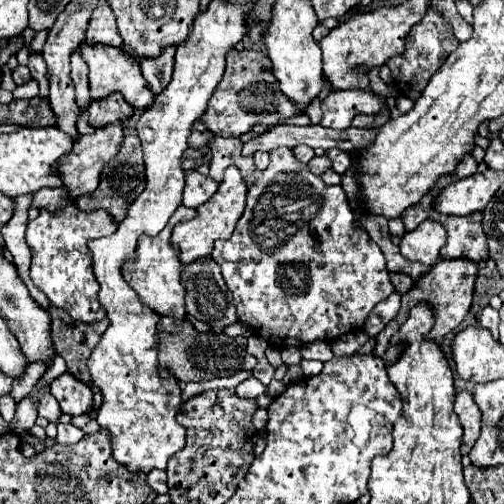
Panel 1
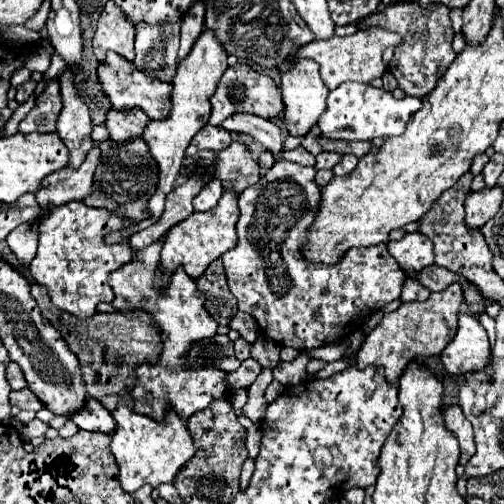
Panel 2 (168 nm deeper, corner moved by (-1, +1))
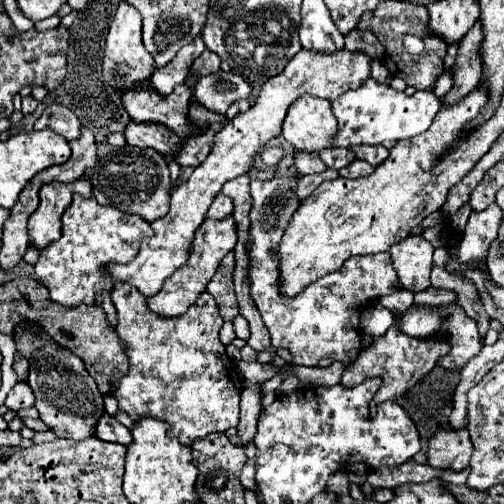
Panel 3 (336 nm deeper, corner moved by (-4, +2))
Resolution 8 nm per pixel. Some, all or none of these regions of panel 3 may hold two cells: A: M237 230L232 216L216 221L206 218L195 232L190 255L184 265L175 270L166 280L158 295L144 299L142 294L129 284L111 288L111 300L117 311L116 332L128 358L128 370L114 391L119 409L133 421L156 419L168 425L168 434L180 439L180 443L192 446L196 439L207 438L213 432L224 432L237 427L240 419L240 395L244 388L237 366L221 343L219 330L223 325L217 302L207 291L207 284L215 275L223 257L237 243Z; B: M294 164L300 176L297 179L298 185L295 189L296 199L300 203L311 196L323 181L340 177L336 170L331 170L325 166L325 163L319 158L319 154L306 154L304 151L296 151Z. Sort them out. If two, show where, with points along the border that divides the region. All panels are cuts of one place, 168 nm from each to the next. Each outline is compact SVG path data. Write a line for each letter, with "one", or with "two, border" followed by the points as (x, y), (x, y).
A: two, border (206, 289), (187, 310), (177, 316), (166, 317), (155, 314), (146, 306), (147, 300)
B: two, border (327, 167), (322, 173), (302, 174), (300, 176)

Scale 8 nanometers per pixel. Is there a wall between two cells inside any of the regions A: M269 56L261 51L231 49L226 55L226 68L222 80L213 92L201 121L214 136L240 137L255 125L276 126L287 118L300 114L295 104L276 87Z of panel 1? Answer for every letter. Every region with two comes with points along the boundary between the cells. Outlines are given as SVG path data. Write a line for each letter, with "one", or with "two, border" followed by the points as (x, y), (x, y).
A: one

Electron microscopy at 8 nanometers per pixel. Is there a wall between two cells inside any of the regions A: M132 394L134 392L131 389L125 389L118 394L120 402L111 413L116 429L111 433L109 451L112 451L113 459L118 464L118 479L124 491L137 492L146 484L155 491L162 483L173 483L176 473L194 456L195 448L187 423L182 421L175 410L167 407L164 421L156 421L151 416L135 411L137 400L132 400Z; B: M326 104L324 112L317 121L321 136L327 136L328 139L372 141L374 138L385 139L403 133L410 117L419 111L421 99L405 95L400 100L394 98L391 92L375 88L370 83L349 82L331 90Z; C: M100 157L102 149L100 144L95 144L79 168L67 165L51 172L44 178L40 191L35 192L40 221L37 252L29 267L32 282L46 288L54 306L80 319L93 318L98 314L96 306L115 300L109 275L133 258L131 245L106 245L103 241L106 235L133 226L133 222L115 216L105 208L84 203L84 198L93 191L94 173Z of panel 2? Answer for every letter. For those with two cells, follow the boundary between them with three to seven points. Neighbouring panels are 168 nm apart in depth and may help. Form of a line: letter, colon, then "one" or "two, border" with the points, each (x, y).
A: one
B: one
C: two, border (83, 201), (73, 200), (63, 204), (52, 204), (40, 216)

